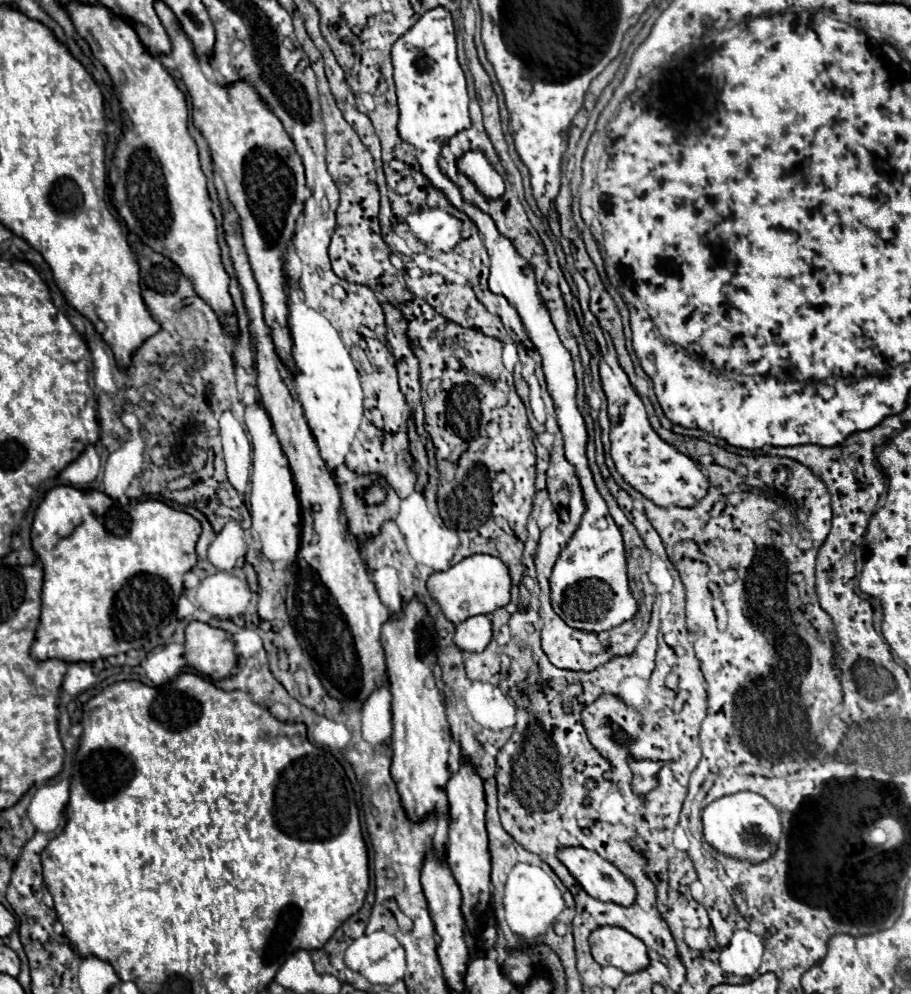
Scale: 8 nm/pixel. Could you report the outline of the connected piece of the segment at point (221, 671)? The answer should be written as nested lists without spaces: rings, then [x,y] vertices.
[[[192,621],[186,627],[184,657],[188,665],[210,675],[214,681],[228,677],[238,661],[232,635],[202,621]]]

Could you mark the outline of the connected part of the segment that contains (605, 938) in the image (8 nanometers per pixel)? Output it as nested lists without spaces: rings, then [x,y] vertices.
[[[598,927],[592,931],[590,947],[598,965],[612,965],[624,973],[642,971],[650,963],[646,945],[632,933],[618,927]]]

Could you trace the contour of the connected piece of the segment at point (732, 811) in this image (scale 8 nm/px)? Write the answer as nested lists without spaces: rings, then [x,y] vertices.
[[[740,791],[712,801],[704,809],[702,821],[704,821],[704,837],[716,851],[752,863],[768,859],[776,851],[782,833],[778,811],[768,803],[768,799],[752,791]]]

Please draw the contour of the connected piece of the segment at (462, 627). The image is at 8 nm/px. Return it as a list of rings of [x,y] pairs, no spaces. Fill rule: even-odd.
[[[476,615],[456,625],[454,643],[462,651],[484,651],[492,639],[492,623],[488,615]]]

